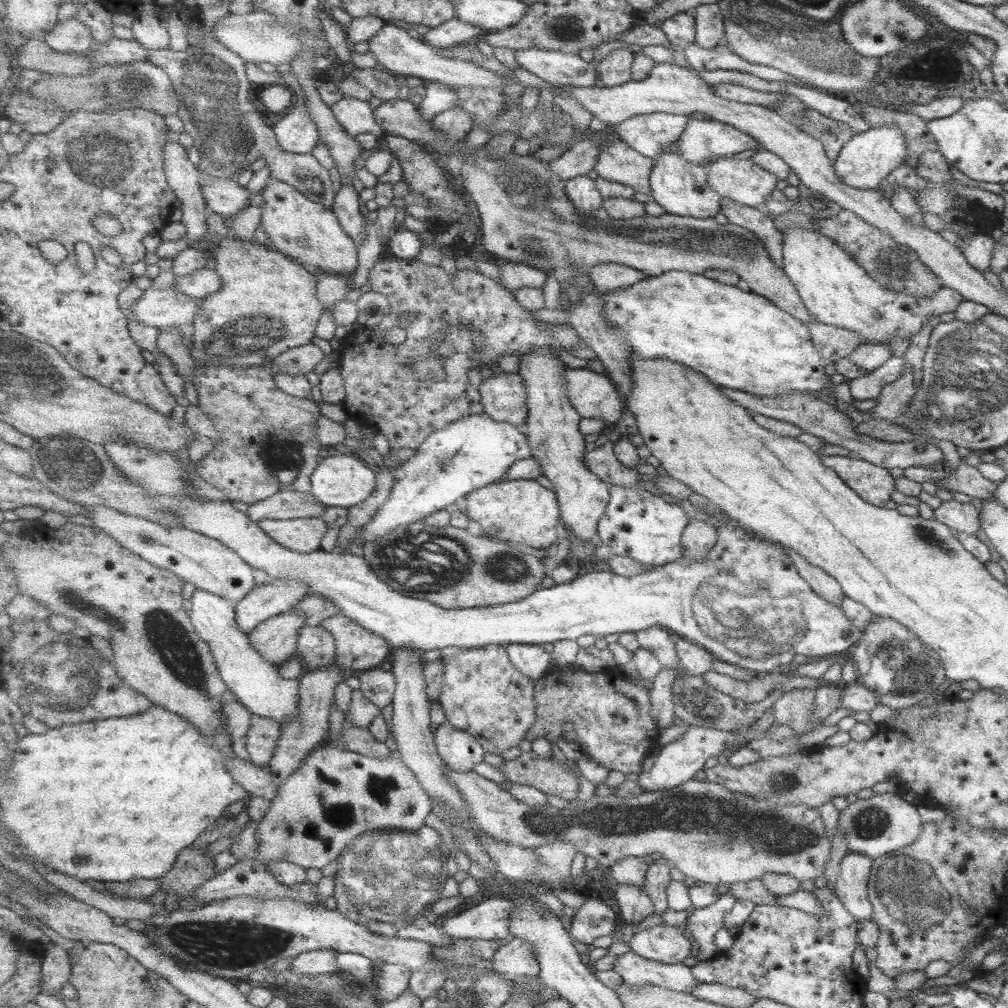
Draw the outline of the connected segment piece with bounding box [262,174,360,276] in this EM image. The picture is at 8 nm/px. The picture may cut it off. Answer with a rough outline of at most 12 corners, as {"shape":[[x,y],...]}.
{"shape":[[273,174],[263,230],[313,271],[352,276],[357,241],[334,207]]}

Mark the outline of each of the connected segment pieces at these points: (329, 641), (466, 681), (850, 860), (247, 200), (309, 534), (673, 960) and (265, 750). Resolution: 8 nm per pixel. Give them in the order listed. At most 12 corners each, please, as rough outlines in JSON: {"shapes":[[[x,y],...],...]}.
{"shapes":[[[322,625],[301,630],[299,657],[311,669],[337,662],[337,637]],[[508,645],[444,660],[440,702],[488,753],[538,720],[537,681]],[[848,850],[834,893],[858,922],[867,897],[873,859]],[[205,173],[203,191],[210,211],[233,218],[253,194],[237,178]],[[323,518],[276,520],[262,529],[298,552],[322,549],[329,525]],[[677,926],[642,929],[634,952],[658,962],[681,964],[696,955]],[[252,714],[251,760],[268,767],[282,741],[283,724]]]}

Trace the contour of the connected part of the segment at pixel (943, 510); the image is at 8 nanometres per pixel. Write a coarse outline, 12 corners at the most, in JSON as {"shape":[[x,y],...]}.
{"shape":[[943,501],[934,519],[978,537],[979,512],[972,504]]}

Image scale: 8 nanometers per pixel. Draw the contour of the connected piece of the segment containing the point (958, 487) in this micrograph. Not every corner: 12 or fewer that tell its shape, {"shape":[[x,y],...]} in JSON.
{"shape":[[963,461],[944,481],[944,489],[982,500],[997,486]]}

